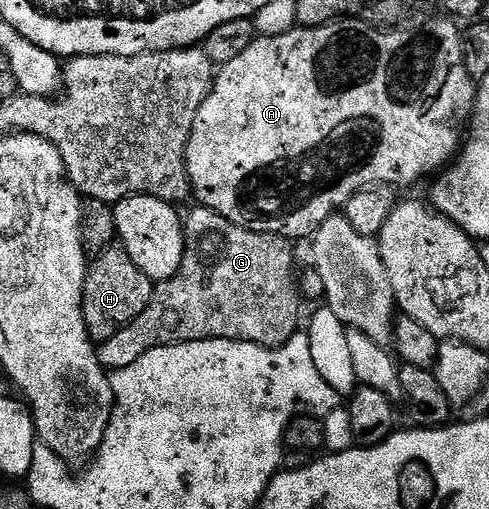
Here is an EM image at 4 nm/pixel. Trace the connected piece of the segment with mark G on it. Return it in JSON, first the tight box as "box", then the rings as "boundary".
{"box":[99,206,302,372],"boundary":[[[196,206],[189,216],[183,217],[184,222],[184,257],[182,258],[182,266],[178,270],[178,274],[174,274],[174,278],[159,281],[153,287],[152,297],[150,298],[150,306],[146,306],[146,310],[142,310],[142,314],[138,314],[138,318],[134,318],[134,322],[125,324],[114,335],[99,345],[100,365],[112,372],[122,370],[126,366],[138,362],[138,358],[142,358],[142,354],[146,354],[155,348],[162,346],[170,346],[171,344],[185,344],[186,342],[194,342],[195,340],[237,340],[238,342],[250,342],[258,346],[266,346],[267,348],[280,348],[286,342],[290,342],[290,338],[301,331],[302,320],[300,324],[300,304],[302,305],[302,293],[300,291],[300,282],[298,279],[298,271],[292,265],[292,247],[289,241],[283,236],[271,236],[265,232],[255,232],[254,230],[246,230],[242,226],[234,226],[234,222],[230,222],[226,218],[222,218],[222,214],[218,214],[214,210],[203,206]]]}

